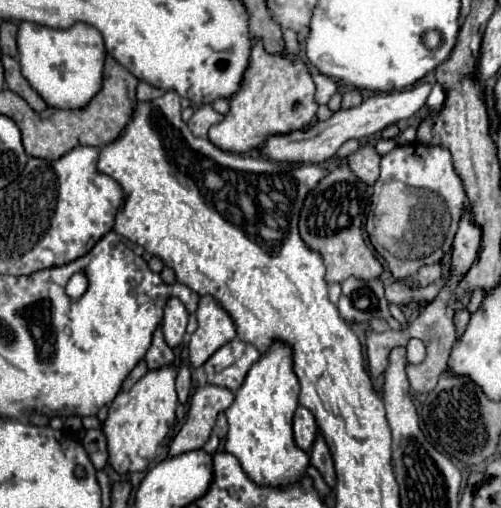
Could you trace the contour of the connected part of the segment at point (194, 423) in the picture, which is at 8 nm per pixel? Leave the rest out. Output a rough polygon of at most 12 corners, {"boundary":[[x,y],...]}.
{"boundary":[[223,386],[195,388],[187,422],[169,454],[203,448],[217,414],[235,394]]}

